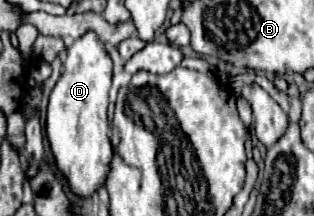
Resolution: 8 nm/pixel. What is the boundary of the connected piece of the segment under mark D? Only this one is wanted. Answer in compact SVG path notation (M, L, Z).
M88 30L68 48L64 72L56 82L46 114L46 136L50 140L58 168L70 182L78 196L92 196L108 174L112 160L112 146L108 138L108 92L112 84L112 60L96 36Z

